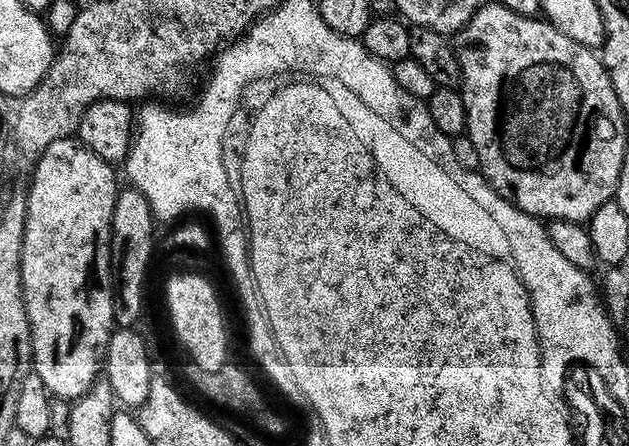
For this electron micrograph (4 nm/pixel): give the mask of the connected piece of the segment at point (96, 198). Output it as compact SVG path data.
M70 137L55 141L47 145L44 152L35 159L37 168L33 171L33 184L27 187L29 200L27 201L27 225L23 237L23 261L21 272L23 273L23 293L27 305L27 317L31 325L31 337L33 338L33 371L39 377L43 377L43 385L50 396L58 400L72 401L80 395L85 395L93 387L99 378L99 372L103 367L105 346L109 344L109 337L115 330L113 321L113 301L115 288L113 285L113 266L111 265L111 249L113 248L113 214L115 213L115 201L119 190L117 175L113 172L114 164L108 159L99 158L94 151L84 147L76 138Z

